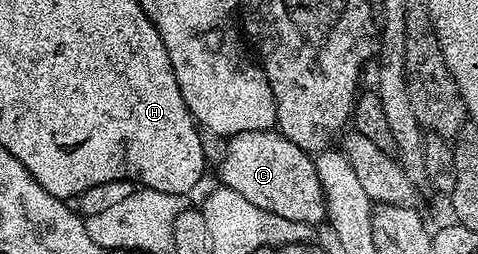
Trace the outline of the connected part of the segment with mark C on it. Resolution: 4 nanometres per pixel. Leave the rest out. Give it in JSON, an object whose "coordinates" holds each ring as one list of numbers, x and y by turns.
{"coordinates":[[249,130,230,137,223,148,223,156,217,161,222,187,241,194,253,206,261,206,269,214,281,214,281,218,289,218,295,222,305,222,319,226,327,220,327,194,324,177,315,169,312,153,301,150,289,138,285,138,278,130]]}

